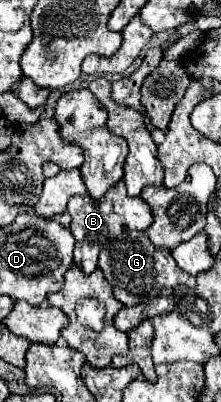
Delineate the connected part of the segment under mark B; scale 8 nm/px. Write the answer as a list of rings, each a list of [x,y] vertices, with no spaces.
[[[116,183],[100,201],[94,201],[92,197],[70,197],[68,201],[68,215],[72,217],[70,229],[76,239],[76,249],[74,249],[74,261],[80,263],[82,271],[90,275],[96,265],[98,265],[98,253],[102,245],[114,237],[118,237],[124,231],[146,231],[152,225],[152,211],[148,203],[144,203],[140,197],[128,197],[124,183]]]

